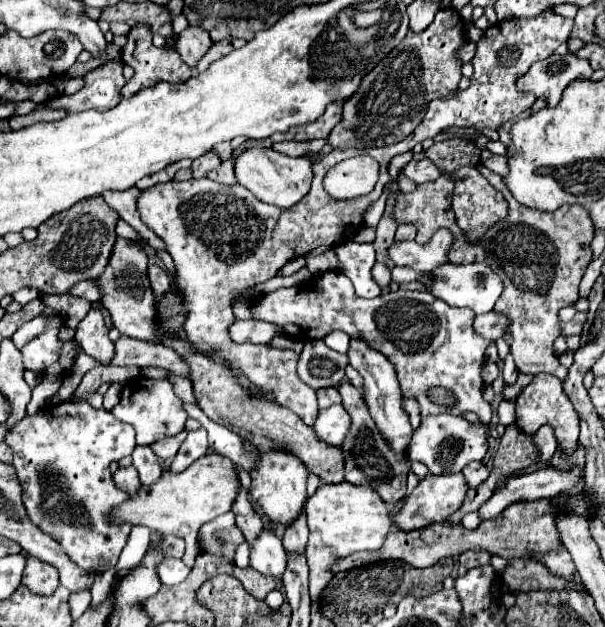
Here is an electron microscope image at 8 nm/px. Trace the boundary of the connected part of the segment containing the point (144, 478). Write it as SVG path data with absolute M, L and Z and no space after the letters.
M136 446L136 450L132 452L132 458L134 458L134 468L140 474L142 486L144 484L152 486L162 476L160 460L158 460L158 456L154 454L154 450L150 446Z

